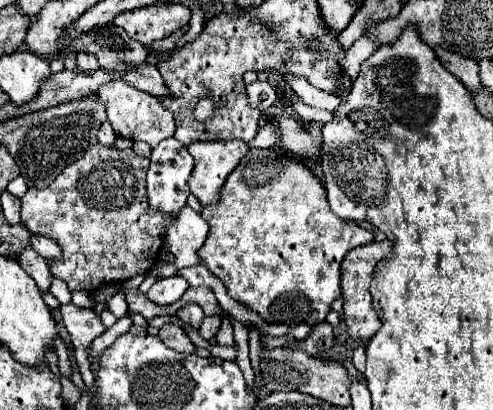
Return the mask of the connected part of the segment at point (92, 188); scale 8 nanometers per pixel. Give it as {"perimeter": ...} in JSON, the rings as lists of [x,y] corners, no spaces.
{"perimeter":[[[101,143],[91,145],[91,149],[67,165],[59,173],[59,177],[45,189],[31,187],[21,197],[21,221],[33,233],[41,233],[59,243],[63,251],[63,261],[49,261],[53,277],[67,283],[69,291],[95,291],[103,283],[127,281],[139,273],[147,273],[153,269],[159,257],[159,247],[163,245],[163,237],[167,233],[167,225],[171,223],[169,215],[153,211],[147,205],[147,189],[145,177],[149,169],[149,159],[135,155],[131,149],[115,149],[105,147]]]}

